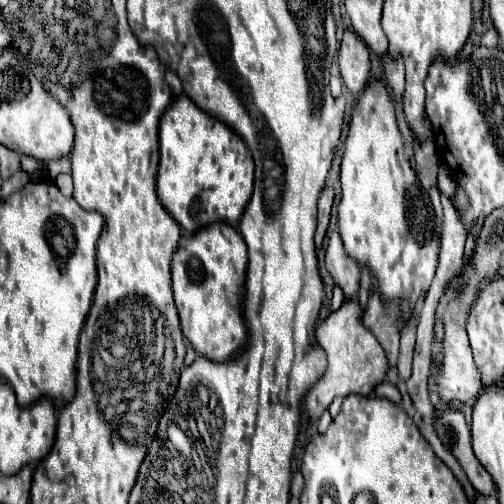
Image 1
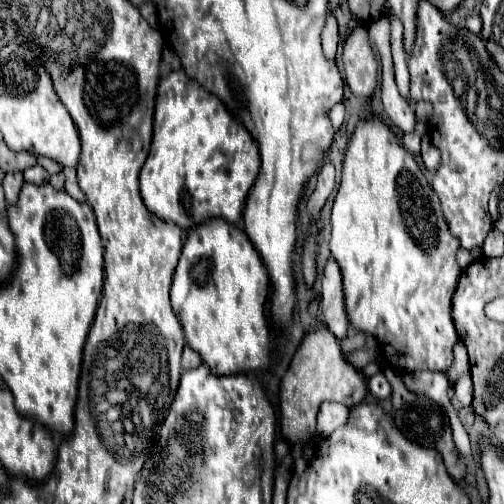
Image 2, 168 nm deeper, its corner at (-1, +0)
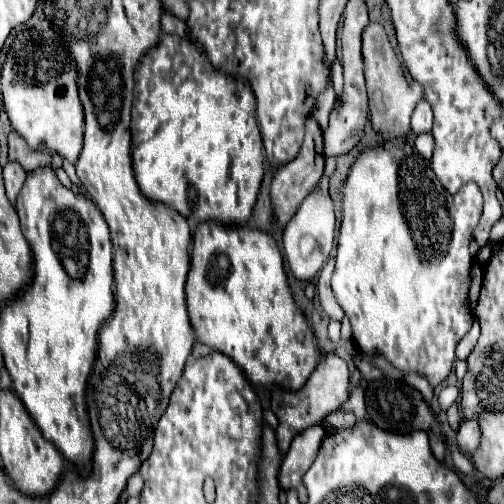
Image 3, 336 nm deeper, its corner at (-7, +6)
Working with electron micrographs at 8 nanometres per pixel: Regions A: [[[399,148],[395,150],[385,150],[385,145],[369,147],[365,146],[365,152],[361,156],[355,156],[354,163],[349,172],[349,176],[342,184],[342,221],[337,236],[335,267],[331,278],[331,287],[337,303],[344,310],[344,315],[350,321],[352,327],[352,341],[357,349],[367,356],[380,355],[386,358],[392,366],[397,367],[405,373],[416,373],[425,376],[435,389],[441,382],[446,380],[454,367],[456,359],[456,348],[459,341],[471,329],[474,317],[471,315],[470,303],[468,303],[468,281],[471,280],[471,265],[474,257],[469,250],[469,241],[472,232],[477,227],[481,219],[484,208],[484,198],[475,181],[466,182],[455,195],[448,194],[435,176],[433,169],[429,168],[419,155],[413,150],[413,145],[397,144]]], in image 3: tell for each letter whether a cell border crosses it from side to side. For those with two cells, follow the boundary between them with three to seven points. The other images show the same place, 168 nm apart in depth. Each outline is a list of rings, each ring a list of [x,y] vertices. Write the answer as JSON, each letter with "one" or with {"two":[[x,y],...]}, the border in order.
{"A":"one"}

